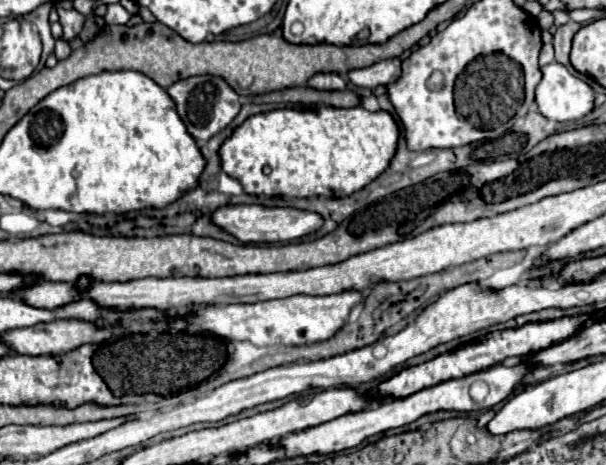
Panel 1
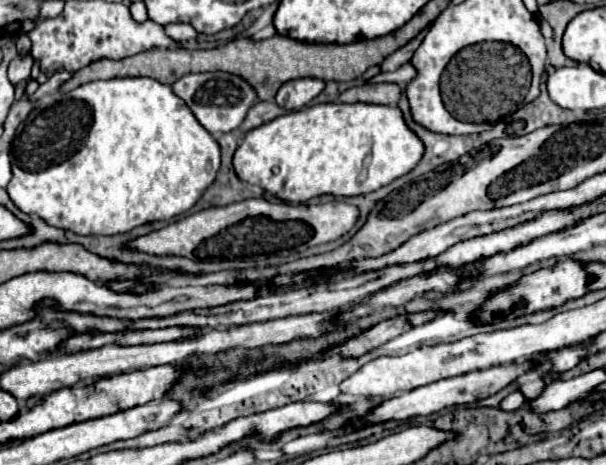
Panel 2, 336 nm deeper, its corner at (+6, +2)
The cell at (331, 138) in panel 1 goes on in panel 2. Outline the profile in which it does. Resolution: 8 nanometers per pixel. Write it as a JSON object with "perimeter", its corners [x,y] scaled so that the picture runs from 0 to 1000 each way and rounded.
{"perimeter":[[[521,224],[505,228],[492,241],[475,241],[422,280],[413,280],[403,305],[386,331],[386,366],[396,387],[422,396],[455,426],[495,439],[518,422],[594,422],[617,413],[647,387],[673,374],[700,335],[696,301],[673,275],[657,228],[624,228],[624,224]]]}

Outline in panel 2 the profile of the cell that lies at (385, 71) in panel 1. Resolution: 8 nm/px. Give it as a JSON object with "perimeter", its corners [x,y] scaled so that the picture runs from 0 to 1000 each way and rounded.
{"perimeter":[[[670,133],[670,138],[663,138],[663,142],[660,142],[657,151],[650,151],[650,155],[620,159],[620,163],[614,168],[614,176],[650,176],[650,181],[657,181],[657,185],[673,185],[673,176],[677,176],[683,163],[686,163],[683,142],[680,142],[677,133]]]}

